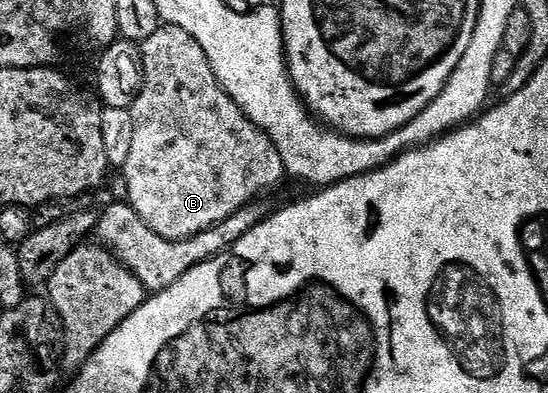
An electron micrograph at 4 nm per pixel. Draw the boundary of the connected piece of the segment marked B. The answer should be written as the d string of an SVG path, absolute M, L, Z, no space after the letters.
M160 25L157 33L153 33L153 37L149 37L141 44L141 54L143 57L143 87L139 90L137 101L130 110L135 122L133 149L129 152L129 161L121 169L121 175L127 182L125 199L137 213L137 217L141 217L141 221L145 221L145 225L149 225L153 229L153 233L166 239L181 241L225 221L225 217L233 217L233 213L240 211L246 203L256 202L262 196L259 195L262 191L277 186L282 179L285 179L283 162L281 153L277 153L273 141L269 141L269 137L262 129L253 121L249 121L249 117L245 117L245 113L233 101L233 97L229 97L229 93L225 93L225 89L219 84L213 73L213 65L209 65L209 57L205 57L205 49L201 49L201 45L197 45L197 41L193 41L193 37L189 37L189 33L185 33L185 29Z

